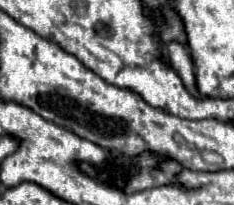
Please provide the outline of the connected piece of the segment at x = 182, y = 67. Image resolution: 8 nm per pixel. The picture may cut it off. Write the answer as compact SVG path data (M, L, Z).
M170 41L170 43L166 43L166 55L168 55L168 61L180 73L182 81L186 83L186 89L194 97L202 97L198 93L198 89L196 89L196 83L194 83L194 65L192 65L192 59L188 55L188 49L182 43L178 43L178 41Z

